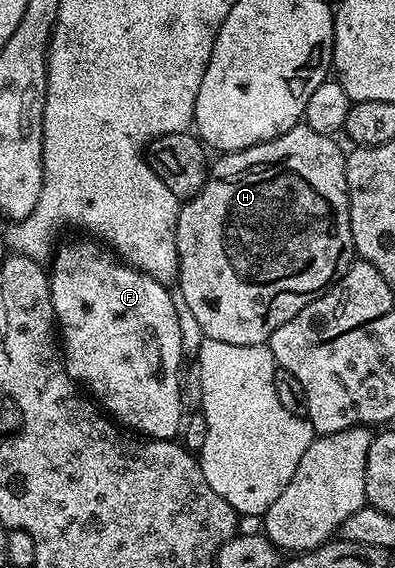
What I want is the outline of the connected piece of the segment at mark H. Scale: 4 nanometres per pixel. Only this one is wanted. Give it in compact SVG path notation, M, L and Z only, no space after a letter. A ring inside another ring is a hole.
M299 123L291 131L279 135L270 141L240 149L238 153L227 153L218 156L212 162L209 178L205 186L192 199L184 202L177 211L177 275L175 285L181 288L179 301L184 312L193 316L193 321L205 332L204 336L219 343L235 343L236 345L263 345L276 329L283 327L287 319L299 315L307 303L319 299L333 286L334 281L343 276L355 260L353 236L351 235L351 219L349 218L349 188L345 174L346 154L336 145L336 140L327 135L319 135L319 131L311 131L311 127Z

